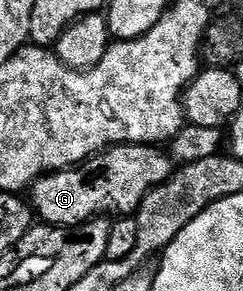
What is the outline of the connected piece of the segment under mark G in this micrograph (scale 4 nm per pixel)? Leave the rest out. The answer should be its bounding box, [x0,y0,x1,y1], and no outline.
[30,145,174,227]

